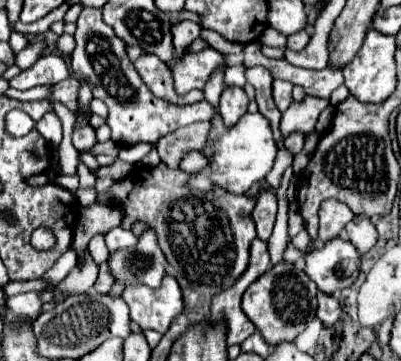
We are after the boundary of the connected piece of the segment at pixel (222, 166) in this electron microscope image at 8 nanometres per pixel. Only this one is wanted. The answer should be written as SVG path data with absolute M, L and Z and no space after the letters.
M219 113L211 119L211 131L209 131L209 141L205 143L203 155L207 157L207 167L201 171L195 171L191 179L187 181L189 189L199 189L199 191L209 191L213 187L221 187L227 193L233 195L245 195L249 187L271 171L273 159L275 159L277 147L271 135L269 121L261 113L245 113L233 127L227 127L221 119Z

